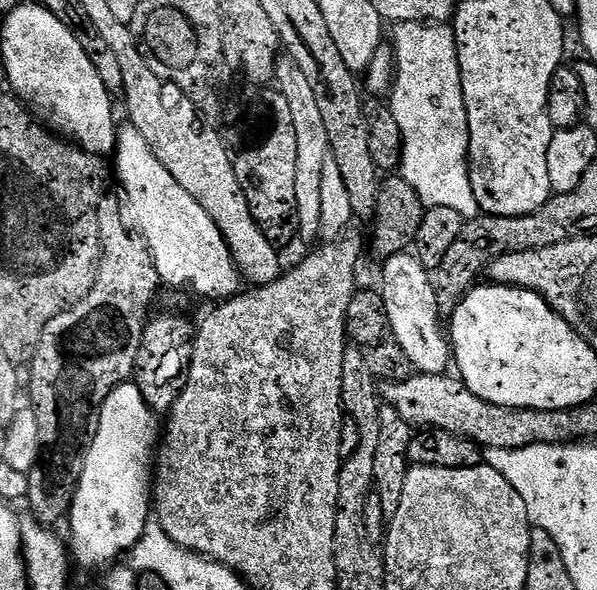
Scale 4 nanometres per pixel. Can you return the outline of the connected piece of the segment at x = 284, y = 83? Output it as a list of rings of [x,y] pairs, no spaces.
[[[289,55],[281,56],[277,60],[274,81],[290,105],[290,113],[294,120],[294,138],[298,140],[298,169],[294,177],[294,193],[298,193],[298,221],[300,222],[298,235],[301,239],[312,241],[320,234],[322,169],[330,153],[326,125],[322,122],[322,109],[318,109],[315,94],[305,74]]]

